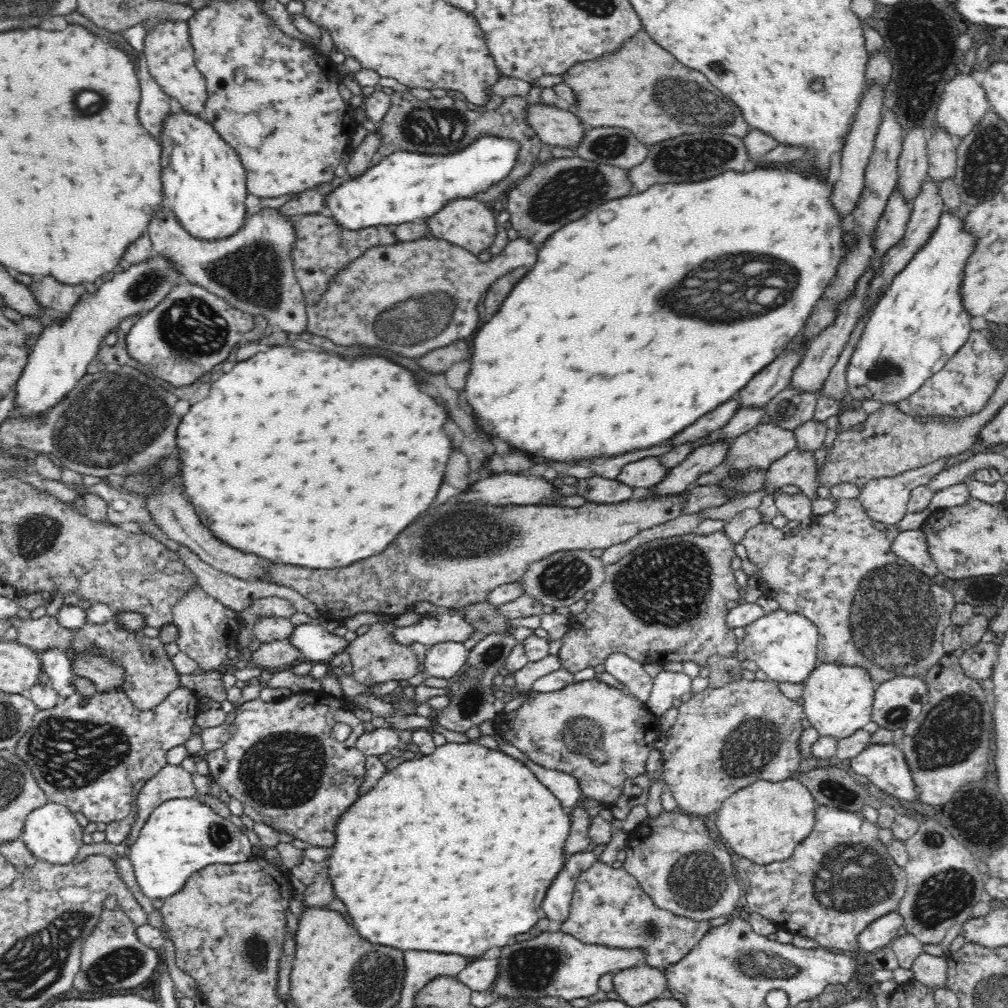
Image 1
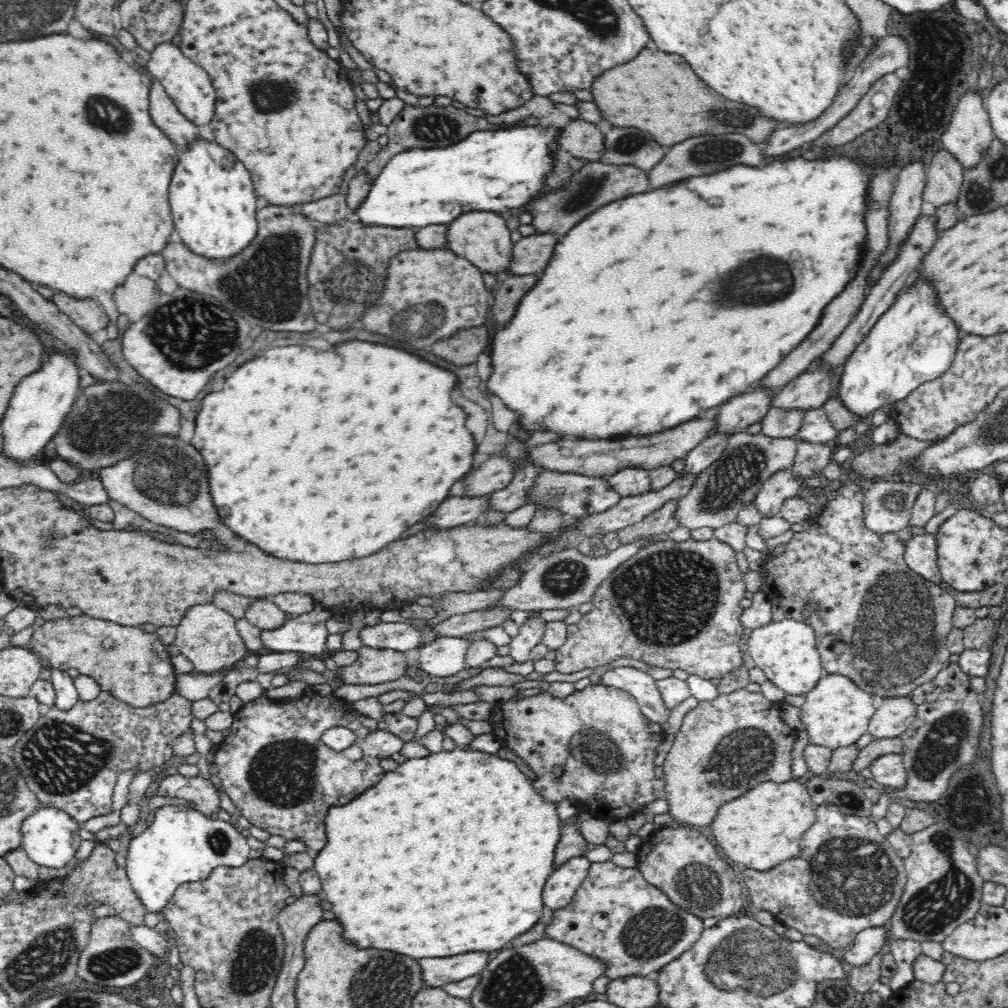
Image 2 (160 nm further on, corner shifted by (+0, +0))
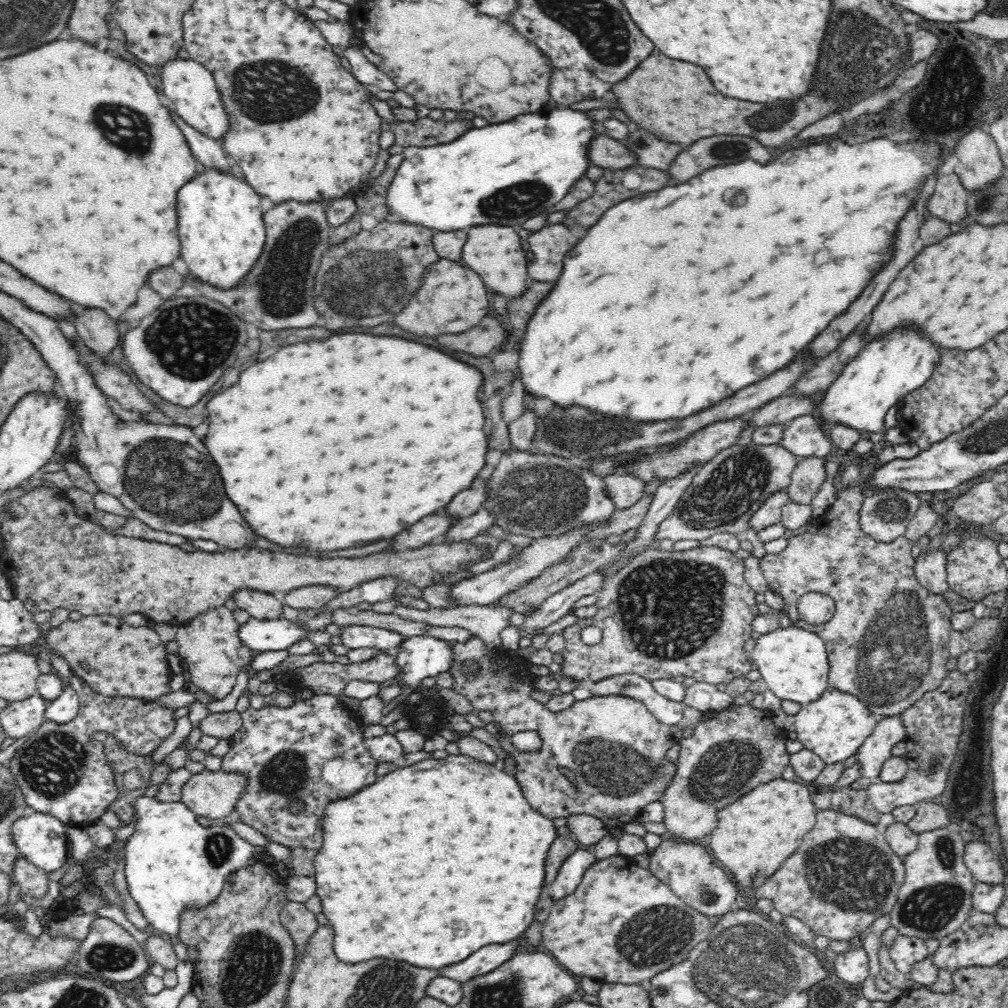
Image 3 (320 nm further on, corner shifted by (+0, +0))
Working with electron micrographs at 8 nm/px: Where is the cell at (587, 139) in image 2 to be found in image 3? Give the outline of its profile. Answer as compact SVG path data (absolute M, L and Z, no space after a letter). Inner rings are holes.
M596 135L590 143L589 157L592 164L613 171L630 169L639 164L637 154L623 142L603 135Z

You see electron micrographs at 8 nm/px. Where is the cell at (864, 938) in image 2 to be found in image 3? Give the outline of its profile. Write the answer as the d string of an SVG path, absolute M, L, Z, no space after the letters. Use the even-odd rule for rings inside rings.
M858 947L845 953L837 953L831 973L849 986L856 987L868 978L869 968L864 947Z

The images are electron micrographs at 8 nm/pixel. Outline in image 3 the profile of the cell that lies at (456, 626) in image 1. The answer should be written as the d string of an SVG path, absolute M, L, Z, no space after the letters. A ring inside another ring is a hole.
M350 624L338 626L341 640L349 649L357 648L396 648L402 644L405 636L390 629Z

